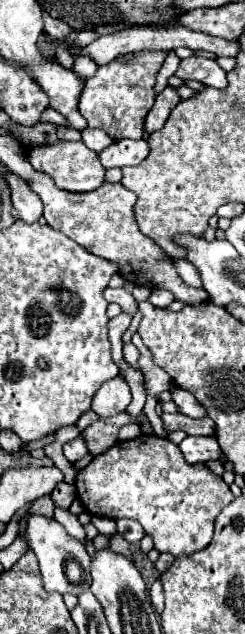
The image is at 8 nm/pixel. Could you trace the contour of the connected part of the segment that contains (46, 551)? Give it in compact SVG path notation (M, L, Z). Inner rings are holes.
M30 515L26 521L26 531L24 531L24 539L28 541L30 549L34 551L34 555L38 557L40 563L40 571L42 571L42 581L44 581L44 589L46 591L56 591L56 593L72 593L78 595L84 587L90 587L90 555L86 553L86 547L72 539L66 529L56 521L56 519L48 519L44 515ZM68 563L74 563L80 569L80 577L76 581L72 581L68 577Z

